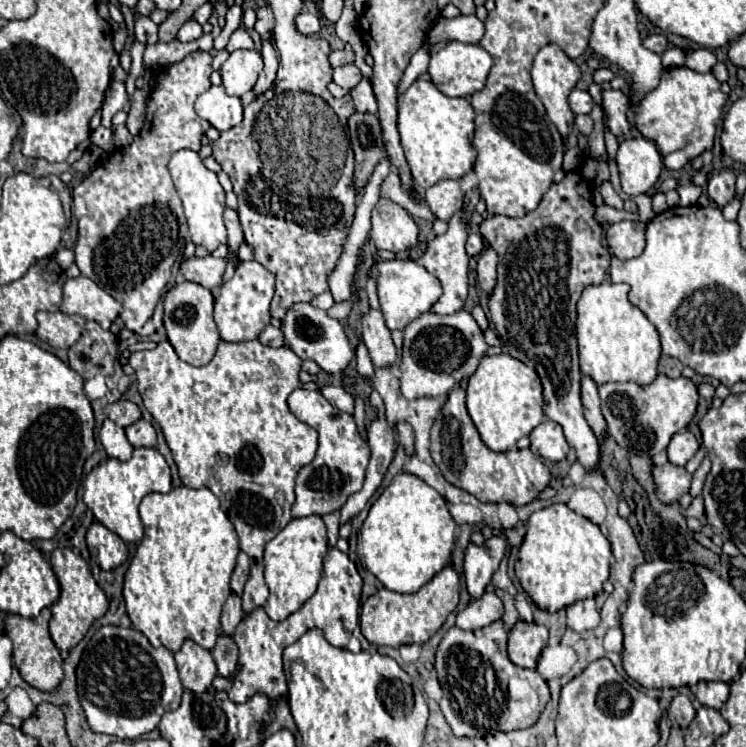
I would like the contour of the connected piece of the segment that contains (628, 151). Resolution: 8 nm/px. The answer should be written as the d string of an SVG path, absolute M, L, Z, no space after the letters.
M642 136L624 140L624 144L618 148L616 162L620 170L622 190L628 196L646 194L652 190L662 170L660 152L650 140Z

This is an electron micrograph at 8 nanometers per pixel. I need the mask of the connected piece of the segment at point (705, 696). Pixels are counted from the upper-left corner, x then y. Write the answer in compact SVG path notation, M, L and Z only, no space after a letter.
M698 682L696 698L702 706L720 710L720 706L728 700L728 690L730 688L724 682Z

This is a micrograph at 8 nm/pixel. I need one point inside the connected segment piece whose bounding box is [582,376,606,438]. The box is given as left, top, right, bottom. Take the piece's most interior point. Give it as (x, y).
(590, 399)

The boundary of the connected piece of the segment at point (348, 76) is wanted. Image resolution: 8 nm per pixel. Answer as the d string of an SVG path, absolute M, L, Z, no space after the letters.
M354 64L334 68L334 82L346 90L352 90L360 80L362 80L362 74Z

